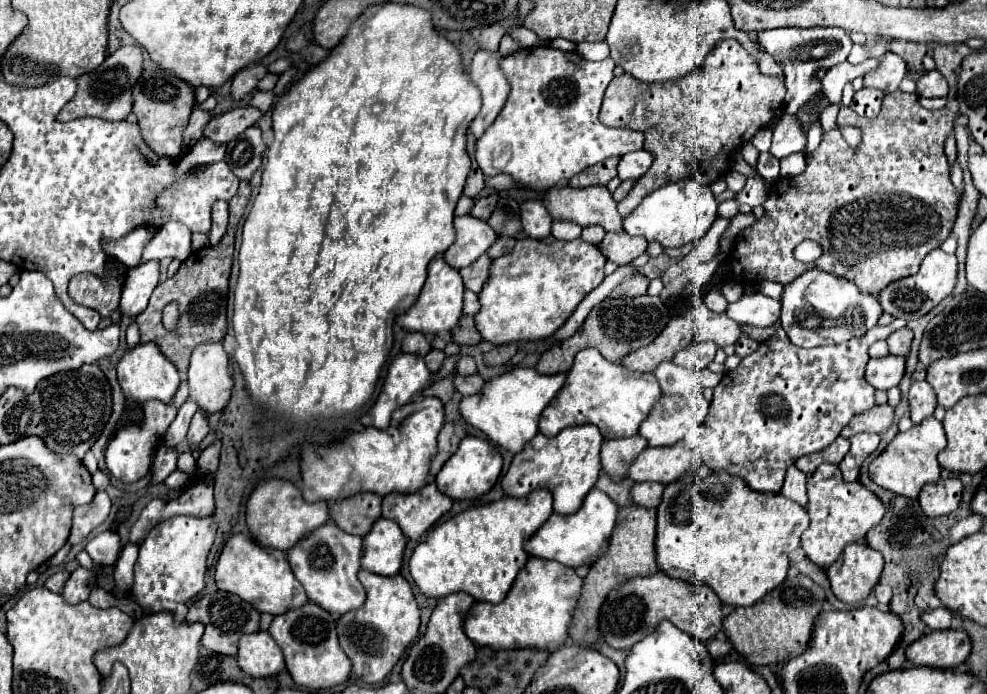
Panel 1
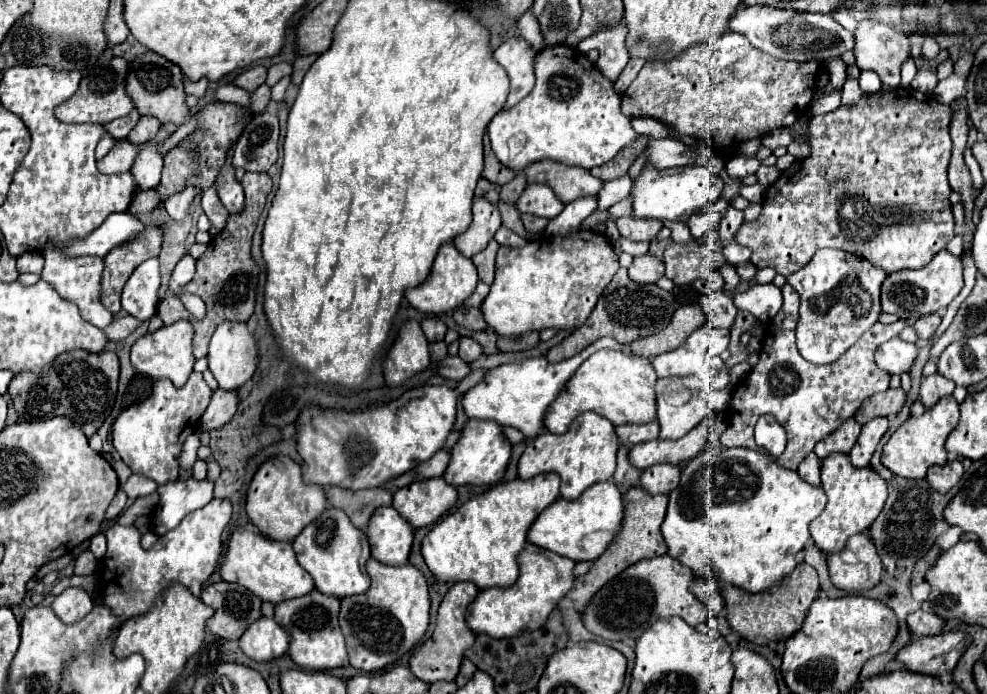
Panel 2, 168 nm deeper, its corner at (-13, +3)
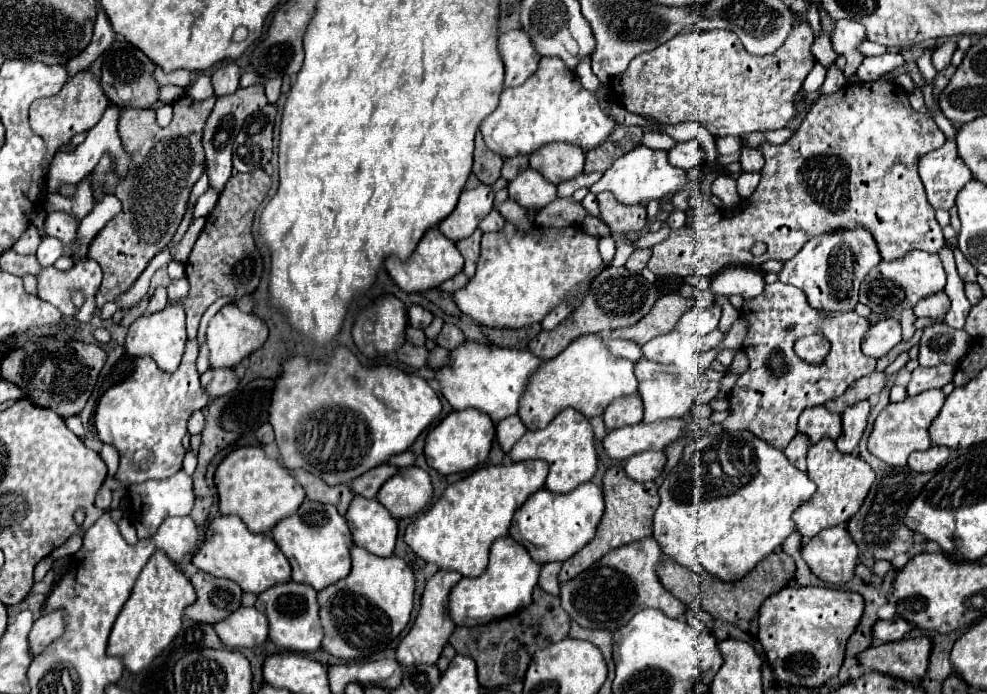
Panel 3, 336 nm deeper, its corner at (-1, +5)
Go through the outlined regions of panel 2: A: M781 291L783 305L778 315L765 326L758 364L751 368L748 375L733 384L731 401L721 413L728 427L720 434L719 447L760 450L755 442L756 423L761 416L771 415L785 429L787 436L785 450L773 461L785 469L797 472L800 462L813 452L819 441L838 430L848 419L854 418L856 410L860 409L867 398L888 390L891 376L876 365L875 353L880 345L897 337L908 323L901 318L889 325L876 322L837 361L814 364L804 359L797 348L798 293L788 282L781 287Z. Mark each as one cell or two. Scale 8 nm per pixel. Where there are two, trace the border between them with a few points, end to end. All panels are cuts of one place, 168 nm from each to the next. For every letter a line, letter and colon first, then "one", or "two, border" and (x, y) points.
A: one

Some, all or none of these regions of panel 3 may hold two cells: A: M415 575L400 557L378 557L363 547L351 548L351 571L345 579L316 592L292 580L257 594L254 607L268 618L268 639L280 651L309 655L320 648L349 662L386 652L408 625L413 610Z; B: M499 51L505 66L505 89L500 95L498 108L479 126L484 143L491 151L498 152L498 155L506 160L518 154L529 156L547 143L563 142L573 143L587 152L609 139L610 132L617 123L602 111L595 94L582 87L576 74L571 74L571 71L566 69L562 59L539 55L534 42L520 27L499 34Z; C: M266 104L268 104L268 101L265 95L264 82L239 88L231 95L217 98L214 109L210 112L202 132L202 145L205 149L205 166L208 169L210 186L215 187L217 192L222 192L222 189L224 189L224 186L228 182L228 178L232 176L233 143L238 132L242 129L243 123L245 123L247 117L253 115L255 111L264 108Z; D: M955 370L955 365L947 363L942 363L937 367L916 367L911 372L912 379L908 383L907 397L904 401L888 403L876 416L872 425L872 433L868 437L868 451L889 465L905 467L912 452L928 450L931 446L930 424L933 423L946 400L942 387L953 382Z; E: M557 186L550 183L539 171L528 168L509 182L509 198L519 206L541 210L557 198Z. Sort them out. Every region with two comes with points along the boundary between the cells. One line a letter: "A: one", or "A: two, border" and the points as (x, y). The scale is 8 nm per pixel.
A: two, border (317, 592), (318, 616), (323, 633), (320, 643), (321, 647)
B: two, border (543, 56), (539, 60), (535, 71), (527, 79), (520, 84), (505, 88)
C: one
D: two, border (941, 388), (933, 387), (922, 390), (913, 396), (907, 396)
E: one

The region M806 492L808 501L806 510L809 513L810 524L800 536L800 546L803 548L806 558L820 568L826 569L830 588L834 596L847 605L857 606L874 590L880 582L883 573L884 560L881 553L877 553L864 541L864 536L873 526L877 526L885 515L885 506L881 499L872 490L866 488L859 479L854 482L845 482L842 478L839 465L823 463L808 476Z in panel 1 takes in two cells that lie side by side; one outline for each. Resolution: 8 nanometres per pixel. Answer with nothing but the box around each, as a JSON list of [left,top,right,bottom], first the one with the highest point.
[[800,463,885,569],[826,539,884,606]]

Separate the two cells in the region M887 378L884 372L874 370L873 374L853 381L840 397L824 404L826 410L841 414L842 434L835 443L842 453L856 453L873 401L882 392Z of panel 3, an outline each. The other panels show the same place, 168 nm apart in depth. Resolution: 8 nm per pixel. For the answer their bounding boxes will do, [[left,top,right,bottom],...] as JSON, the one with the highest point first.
[[824,370,887,414],[835,399,873,453]]

